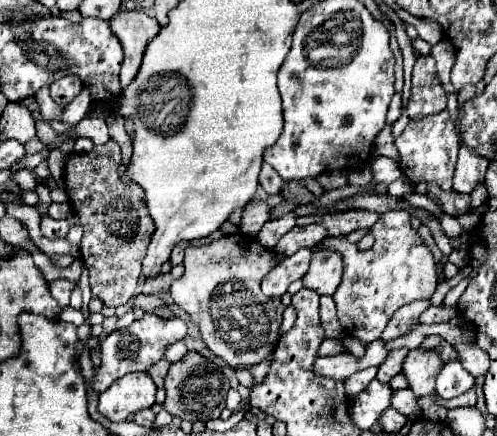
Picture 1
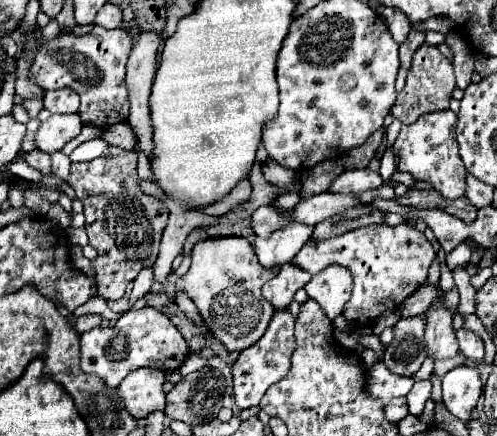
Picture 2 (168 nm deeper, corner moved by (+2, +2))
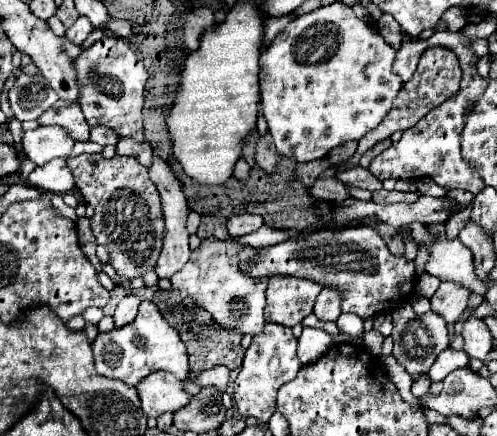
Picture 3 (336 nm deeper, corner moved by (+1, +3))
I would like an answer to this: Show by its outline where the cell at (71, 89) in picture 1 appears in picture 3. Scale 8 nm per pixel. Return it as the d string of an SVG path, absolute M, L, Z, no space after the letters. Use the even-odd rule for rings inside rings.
M58 100L54 106L50 106L40 118L40 126L60 126L64 128L76 142L88 142L90 140L90 126L86 124L86 118L82 116L80 104Z

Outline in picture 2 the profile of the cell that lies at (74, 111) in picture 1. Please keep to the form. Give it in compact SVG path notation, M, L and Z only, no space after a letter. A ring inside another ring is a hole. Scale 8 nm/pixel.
M65 113L65 115L51 115L45 123L41 123L35 143L39 151L53 153L59 151L69 139L77 137L81 131L81 117L79 113Z

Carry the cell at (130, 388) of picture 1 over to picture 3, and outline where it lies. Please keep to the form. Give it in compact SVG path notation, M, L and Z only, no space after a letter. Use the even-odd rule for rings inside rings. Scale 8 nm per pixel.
M154 372L136 386L142 410L148 418L158 418L164 412L176 412L190 402L190 394L184 390L184 382L170 372Z

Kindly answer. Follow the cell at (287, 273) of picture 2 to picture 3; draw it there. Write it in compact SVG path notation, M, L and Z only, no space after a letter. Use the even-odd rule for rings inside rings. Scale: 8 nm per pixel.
M274 276L268 280L266 288L266 322L296 326L314 308L314 300L322 290L320 284L312 280L298 280L292 276Z

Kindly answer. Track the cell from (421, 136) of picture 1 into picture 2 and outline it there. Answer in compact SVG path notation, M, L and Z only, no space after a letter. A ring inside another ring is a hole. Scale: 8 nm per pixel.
M451 109L425 113L415 123L403 125L393 145L395 165L411 173L417 181L431 183L445 199L457 199L465 193L465 167L461 165L455 141L455 119L457 115Z

